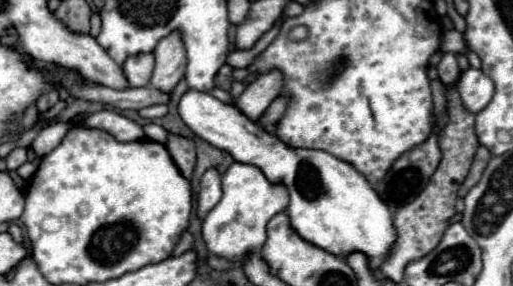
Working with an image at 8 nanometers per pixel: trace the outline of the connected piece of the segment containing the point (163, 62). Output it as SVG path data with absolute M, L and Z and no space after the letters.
M170 32L170 36L164 36L154 48L154 56L156 68L150 84L162 92L170 92L186 72L186 48L182 44L182 34Z

